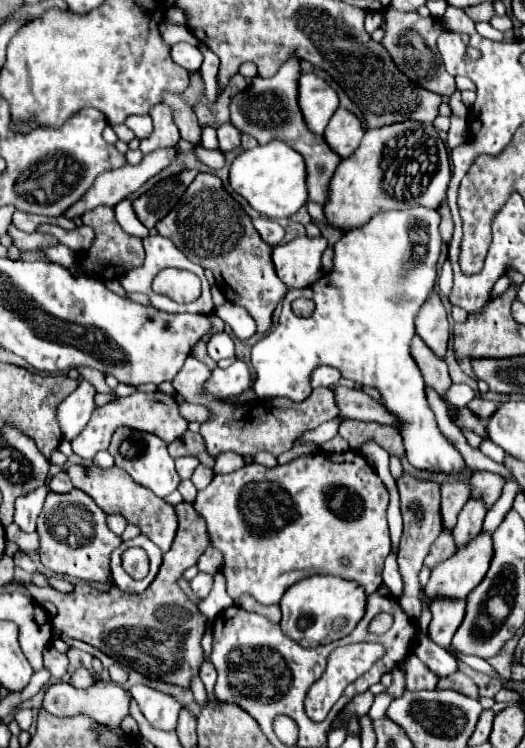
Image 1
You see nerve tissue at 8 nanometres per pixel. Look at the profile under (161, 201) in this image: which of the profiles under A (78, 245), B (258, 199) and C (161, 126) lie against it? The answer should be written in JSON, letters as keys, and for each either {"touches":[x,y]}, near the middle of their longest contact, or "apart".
{"A":"apart","B":"apart","C":"apart"}

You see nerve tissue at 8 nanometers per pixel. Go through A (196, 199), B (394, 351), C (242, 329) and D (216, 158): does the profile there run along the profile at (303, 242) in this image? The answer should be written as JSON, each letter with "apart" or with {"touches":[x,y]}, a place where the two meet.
{"A":{"touches":[276,271]},"B":{"touches":[308,285]},"C":"apart","D":"apart"}

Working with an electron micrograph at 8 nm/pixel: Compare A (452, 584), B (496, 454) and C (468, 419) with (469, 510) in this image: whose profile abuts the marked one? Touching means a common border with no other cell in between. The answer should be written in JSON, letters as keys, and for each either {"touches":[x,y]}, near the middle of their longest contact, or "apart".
{"A":{"touches":[469,540]},"B":"apart","C":"apart"}

